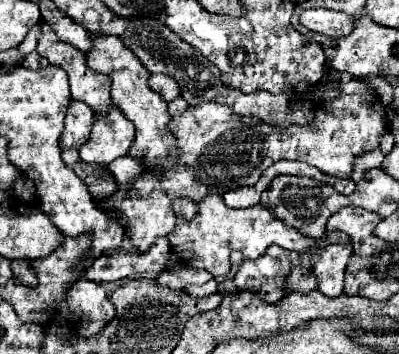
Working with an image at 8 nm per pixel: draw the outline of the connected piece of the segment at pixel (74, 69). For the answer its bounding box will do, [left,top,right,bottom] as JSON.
[36,23,112,115]

